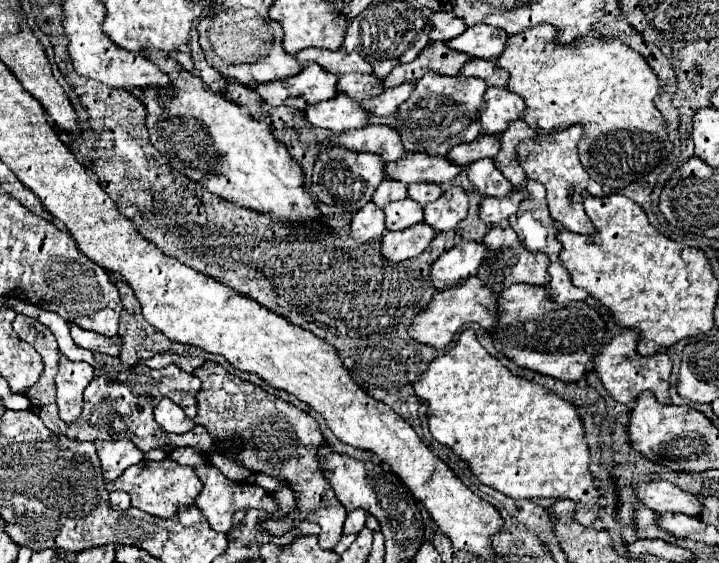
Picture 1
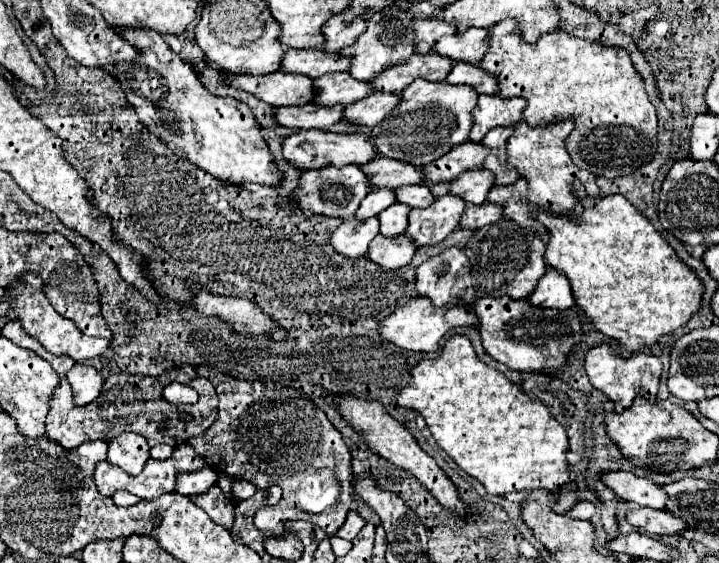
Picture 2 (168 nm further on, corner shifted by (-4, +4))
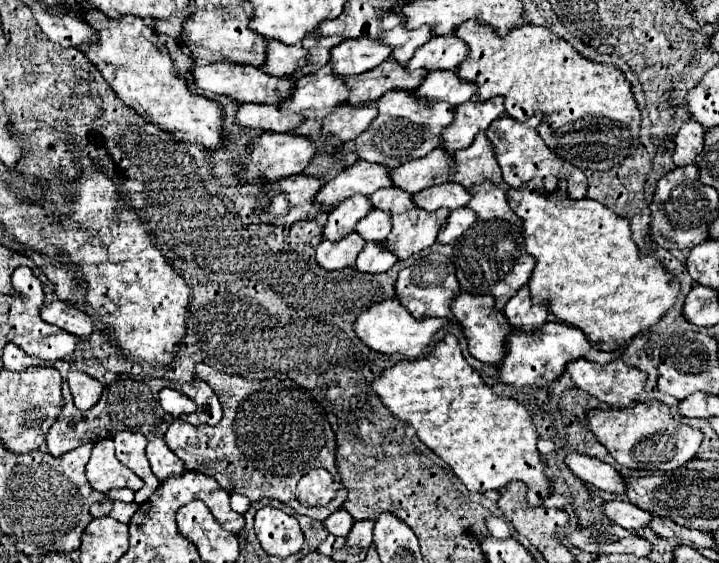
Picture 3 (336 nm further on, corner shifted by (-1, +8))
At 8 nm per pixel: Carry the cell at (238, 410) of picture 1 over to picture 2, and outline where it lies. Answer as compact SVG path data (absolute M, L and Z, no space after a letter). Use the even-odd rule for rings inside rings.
M208 366L196 368L200 376L212 380L220 398L218 418L202 438L188 440L196 452L210 460L210 468L246 478L258 488L272 484L282 488L282 500L276 506L260 507L254 524L273 536L284 532L284 521L308 520L318 524L328 536L334 536L344 524L352 506L350 488L350 452L340 432L314 402L292 386L274 382L246 382L232 376L208 376Z

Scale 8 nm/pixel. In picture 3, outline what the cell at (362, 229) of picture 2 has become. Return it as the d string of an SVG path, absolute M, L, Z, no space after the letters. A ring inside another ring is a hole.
M355 232L347 234L343 240L339 240L335 244L323 240L317 246L315 260L325 270L343 270L343 268L355 264L357 254L361 252L363 246L365 246L365 240L361 236L355 236Z

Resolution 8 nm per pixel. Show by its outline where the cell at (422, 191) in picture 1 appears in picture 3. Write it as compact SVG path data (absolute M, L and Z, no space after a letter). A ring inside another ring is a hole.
M381 188L369 196L369 202L373 208L391 214L401 214L413 208L411 196L407 196L407 192L399 192L399 188Z

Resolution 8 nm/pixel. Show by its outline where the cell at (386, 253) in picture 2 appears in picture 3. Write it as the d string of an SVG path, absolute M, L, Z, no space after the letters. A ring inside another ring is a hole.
M365 244L365 248L357 256L355 268L359 272L379 274L379 272L387 272L395 262L397 262L395 256L391 256L391 252L383 248L383 244Z

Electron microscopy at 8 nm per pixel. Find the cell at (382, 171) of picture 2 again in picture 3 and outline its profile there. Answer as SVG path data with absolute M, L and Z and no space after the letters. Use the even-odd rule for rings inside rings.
M359 160L357 164L341 170L335 178L325 182L319 188L315 202L321 206L323 212L329 212L355 194L369 196L379 188L387 188L391 182L387 180L387 170L389 168L383 168L381 164Z

